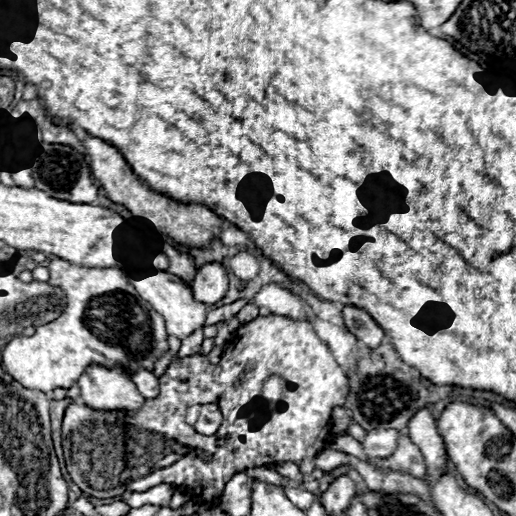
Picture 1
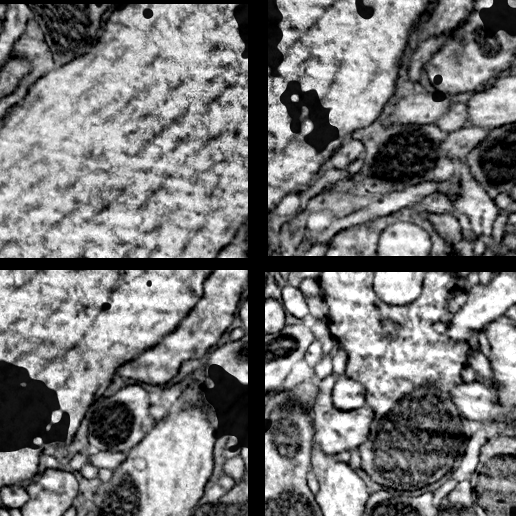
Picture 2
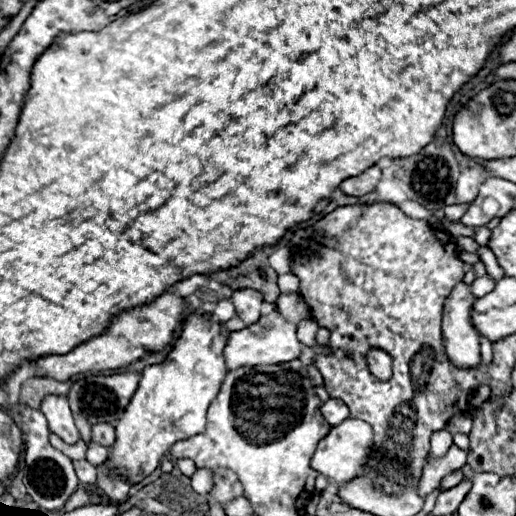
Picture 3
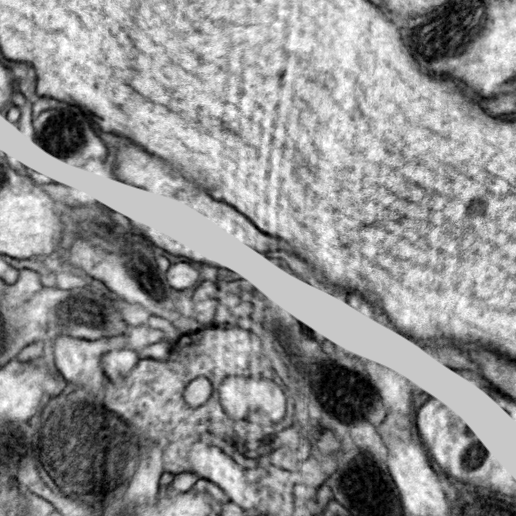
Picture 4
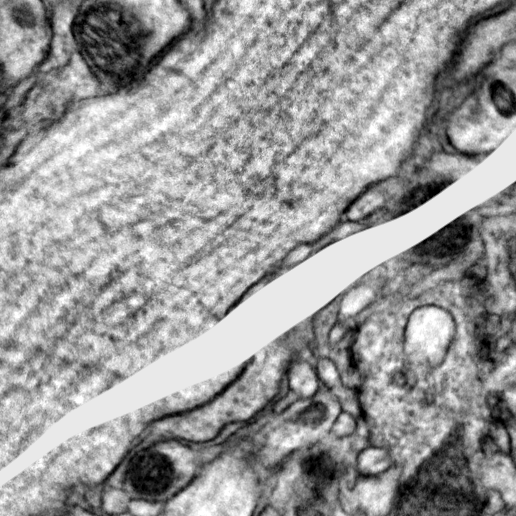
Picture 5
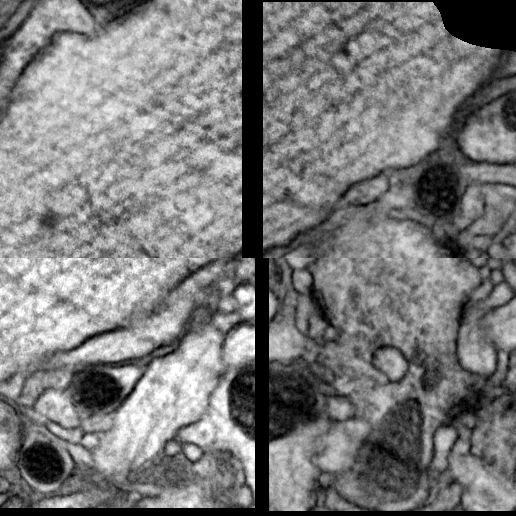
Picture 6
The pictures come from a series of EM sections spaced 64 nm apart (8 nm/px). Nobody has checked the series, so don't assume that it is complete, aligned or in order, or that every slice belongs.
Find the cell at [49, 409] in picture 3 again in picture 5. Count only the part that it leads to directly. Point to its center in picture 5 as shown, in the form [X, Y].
[117, 501]

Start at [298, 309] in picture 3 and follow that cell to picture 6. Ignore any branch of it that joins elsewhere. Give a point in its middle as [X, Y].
[306, 303]

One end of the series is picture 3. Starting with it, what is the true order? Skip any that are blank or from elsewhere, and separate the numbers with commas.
3, 6, 1, 5, 2, 4

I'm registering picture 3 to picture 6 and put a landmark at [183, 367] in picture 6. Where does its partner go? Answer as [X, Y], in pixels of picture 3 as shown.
[177, 377]

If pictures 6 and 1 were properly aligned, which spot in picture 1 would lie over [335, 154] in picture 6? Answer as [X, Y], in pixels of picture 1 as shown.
[391, 286]

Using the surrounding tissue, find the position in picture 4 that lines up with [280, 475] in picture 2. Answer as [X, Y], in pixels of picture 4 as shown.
[26, 315]

